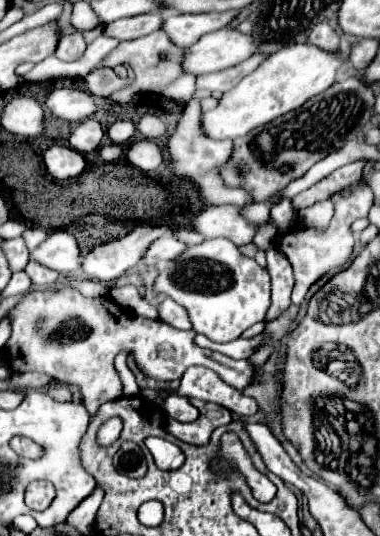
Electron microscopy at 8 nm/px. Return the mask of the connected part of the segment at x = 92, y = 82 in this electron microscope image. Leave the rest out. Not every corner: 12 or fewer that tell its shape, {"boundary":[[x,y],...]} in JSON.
{"boundary":[[111,68],[89,72],[85,86],[93,96],[107,96],[129,80],[117,79]]}

